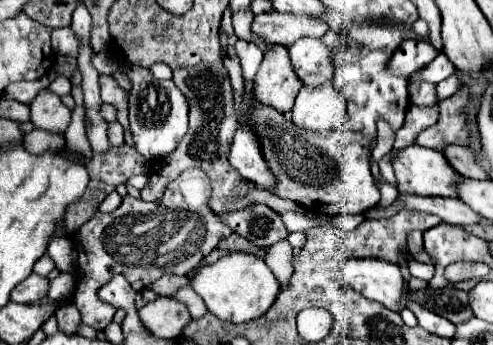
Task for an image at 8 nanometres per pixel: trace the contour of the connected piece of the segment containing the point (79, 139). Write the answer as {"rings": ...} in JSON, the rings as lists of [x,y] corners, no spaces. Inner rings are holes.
{"rings":[[[73,86],[71,95],[75,100],[76,106],[71,112],[71,122],[64,133],[66,147],[68,150],[75,150],[83,153],[86,157],[91,157],[92,149],[85,131],[85,109],[81,87]]]}

